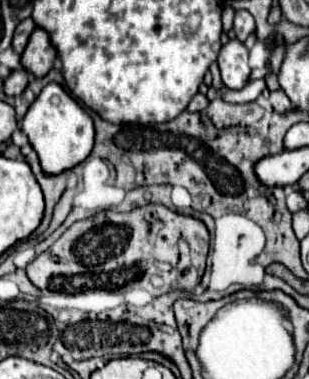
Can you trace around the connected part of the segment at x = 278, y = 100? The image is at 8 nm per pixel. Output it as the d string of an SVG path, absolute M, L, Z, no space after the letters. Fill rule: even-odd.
M282 88L270 92L270 104L272 104L272 108L274 108L276 112L286 112L286 110L292 108L292 102L288 100L288 96L284 94Z

